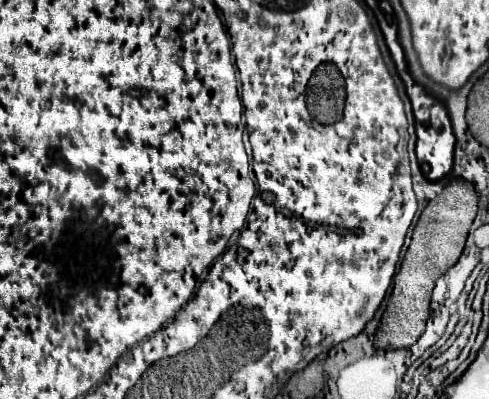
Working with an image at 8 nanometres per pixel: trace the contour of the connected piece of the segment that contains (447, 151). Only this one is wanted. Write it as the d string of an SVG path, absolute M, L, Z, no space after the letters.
M420 86L408 88L408 96L410 96L412 102L418 104L418 106L412 106L412 108L414 108L414 120L416 120L416 136L418 136L416 156L418 156L418 162L420 162L420 170L428 180L438 182L452 172L452 164L454 164L454 142L456 142L456 138L452 134L452 124L450 124L448 112L438 100L430 98L424 92L424 88L420 88Z

